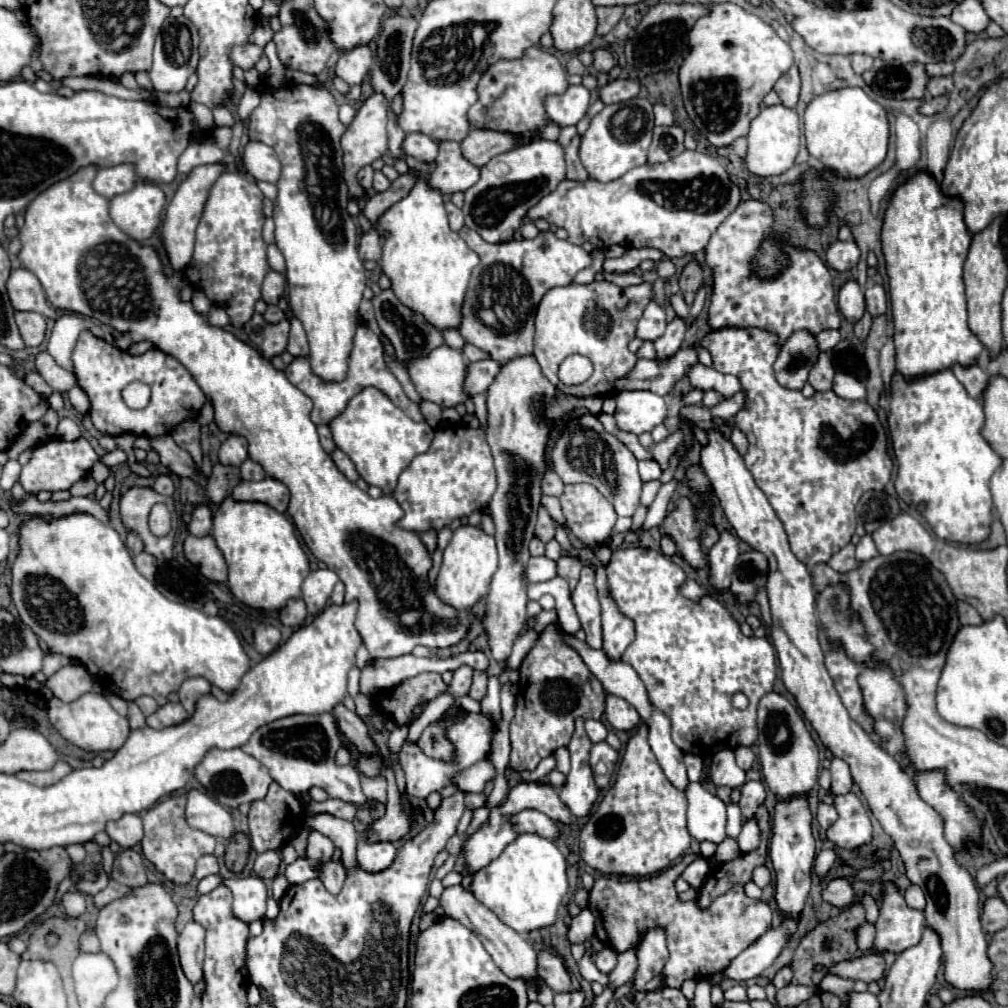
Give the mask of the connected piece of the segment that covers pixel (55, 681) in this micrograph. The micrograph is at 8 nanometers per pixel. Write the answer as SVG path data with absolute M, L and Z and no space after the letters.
M70 664L60 668L54 676L50 676L46 686L54 692L56 698L72 702L92 690L94 678L88 674L88 670L82 664Z

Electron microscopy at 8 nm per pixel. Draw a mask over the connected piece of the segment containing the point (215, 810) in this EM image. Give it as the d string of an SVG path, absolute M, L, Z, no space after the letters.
M200 790L188 792L186 818L192 828L208 832L216 838L228 840L238 832L236 824L234 824L234 816L222 804L218 804L212 796L208 796Z

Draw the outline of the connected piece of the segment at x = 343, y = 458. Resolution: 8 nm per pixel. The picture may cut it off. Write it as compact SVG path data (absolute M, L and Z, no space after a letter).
M334 450L334 452L330 452L330 456L332 456L332 460L334 460L334 464L336 464L336 468L350 480L350 482L356 482L356 478L358 478L358 472L356 472L356 468L354 468L354 464L352 464L352 460L342 452L342 450Z

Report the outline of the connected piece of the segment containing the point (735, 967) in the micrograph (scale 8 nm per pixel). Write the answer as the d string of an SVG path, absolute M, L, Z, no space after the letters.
M784 920L780 926L770 928L740 956L736 956L736 960L732 960L732 964L722 970L722 976L732 978L736 982L758 978L778 958L782 948L788 944L788 936L792 936L796 928L796 920Z

